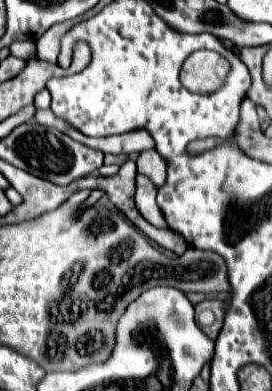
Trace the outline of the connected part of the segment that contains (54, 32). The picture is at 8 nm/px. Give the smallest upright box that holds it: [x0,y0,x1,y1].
[36,21,76,63]

